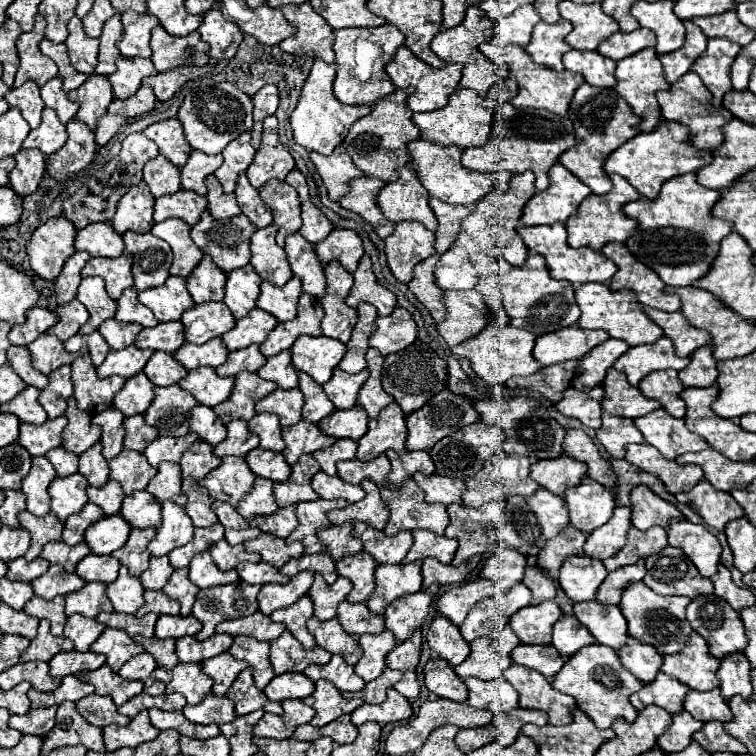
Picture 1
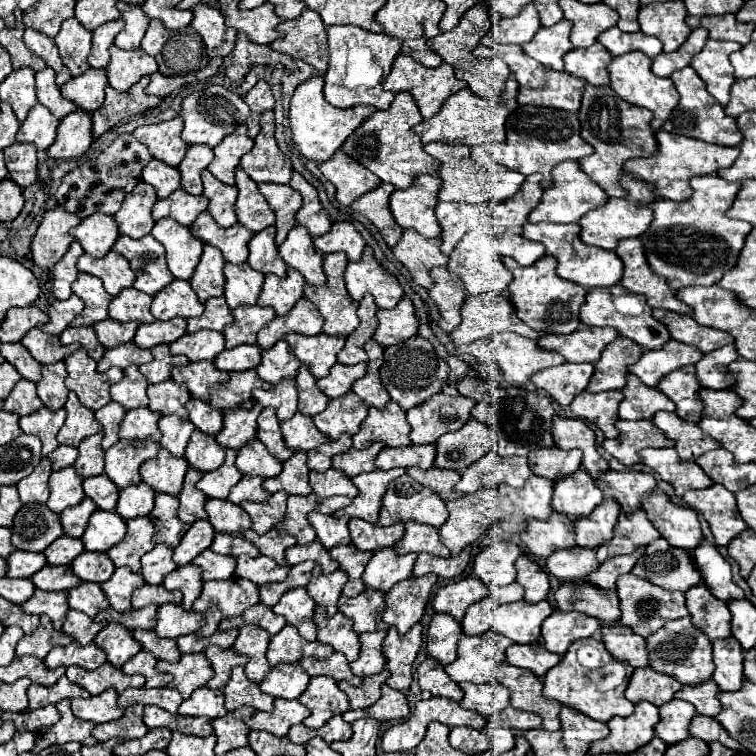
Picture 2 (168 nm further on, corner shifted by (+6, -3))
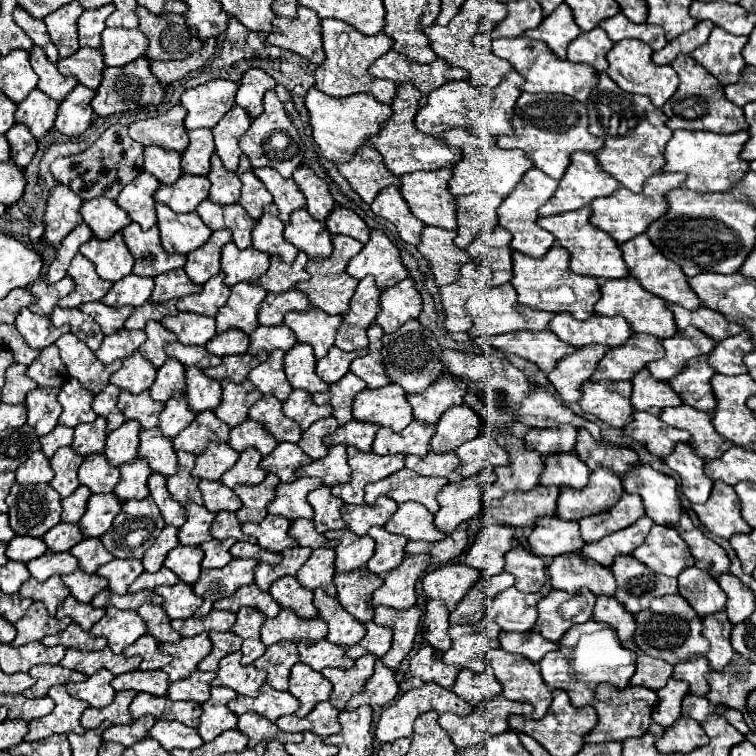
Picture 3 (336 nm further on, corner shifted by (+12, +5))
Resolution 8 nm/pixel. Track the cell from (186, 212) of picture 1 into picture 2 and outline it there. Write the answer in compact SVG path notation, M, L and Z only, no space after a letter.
M176 189L170 197L158 199L158 201L154 203L152 215L154 215L156 221L158 221L158 219L164 219L164 217L172 217L172 219L176 219L180 225L190 227L190 225L196 221L196 217L198 217L202 211L206 211L206 207L208 207L208 201L206 201L204 195L194 197L194 195L186 193L184 189Z

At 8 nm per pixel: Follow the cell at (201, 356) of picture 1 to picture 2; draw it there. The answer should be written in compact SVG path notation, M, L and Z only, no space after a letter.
M196 331L184 333L180 339L170 343L172 355L186 355L190 361L214 361L224 351L224 335L218 331Z

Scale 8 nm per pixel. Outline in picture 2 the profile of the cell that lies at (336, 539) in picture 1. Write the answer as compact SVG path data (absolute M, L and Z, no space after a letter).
M310 513L308 515L310 525L316 529L318 541L326 547L332 549L334 545L350 545L350 531L348 531L348 517L332 517L324 513Z

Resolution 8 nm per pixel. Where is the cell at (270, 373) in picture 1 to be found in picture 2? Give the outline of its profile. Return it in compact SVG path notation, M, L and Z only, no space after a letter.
M280 339L274 347L262 351L262 361L256 367L258 375L268 383L278 383L284 377L294 377L300 369L300 361L290 355L290 345Z

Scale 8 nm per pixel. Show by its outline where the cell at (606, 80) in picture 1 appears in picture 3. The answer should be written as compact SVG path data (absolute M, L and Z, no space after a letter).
M596 27L588 33L578 35L568 45L568 59L572 63L586 63L596 71L606 71L608 69L606 53L612 49L612 45L614 43L608 39L608 35L600 27Z

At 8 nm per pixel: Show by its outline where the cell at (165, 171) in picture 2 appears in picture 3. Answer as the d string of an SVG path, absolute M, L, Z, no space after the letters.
M150 145L144 149L144 171L152 173L162 185L170 185L182 175L180 153Z

